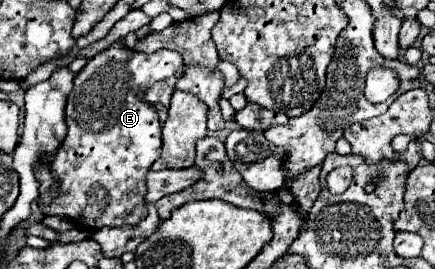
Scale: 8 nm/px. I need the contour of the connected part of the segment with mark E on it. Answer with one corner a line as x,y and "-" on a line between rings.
122,41
86,63
68,97
68,135
50,163
60,181
60,197
48,207
40,207
40,211
64,217
90,231
138,225
146,217
146,173
158,159
162,143
156,109
144,101
144,95
156,81
174,77
180,67
182,55
176,51
136,53

